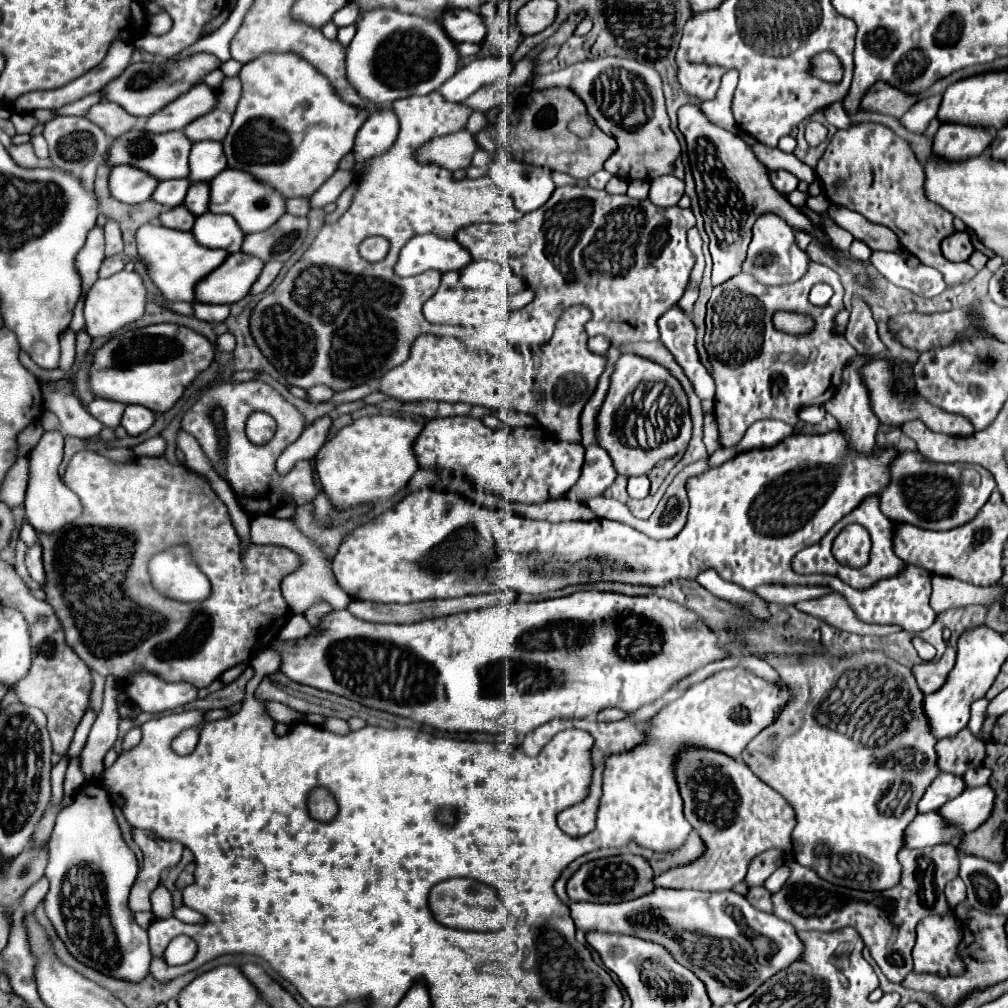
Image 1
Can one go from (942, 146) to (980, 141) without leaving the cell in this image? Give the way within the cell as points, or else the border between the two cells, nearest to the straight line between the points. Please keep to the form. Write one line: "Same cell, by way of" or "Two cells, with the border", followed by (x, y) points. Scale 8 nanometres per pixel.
Same cell, by way of (943, 153), (968, 150)

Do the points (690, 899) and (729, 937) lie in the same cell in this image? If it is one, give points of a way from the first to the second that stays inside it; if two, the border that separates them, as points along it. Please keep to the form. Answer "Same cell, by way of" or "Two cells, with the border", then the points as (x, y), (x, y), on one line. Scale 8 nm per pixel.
Same cell, by way of (708, 921)

